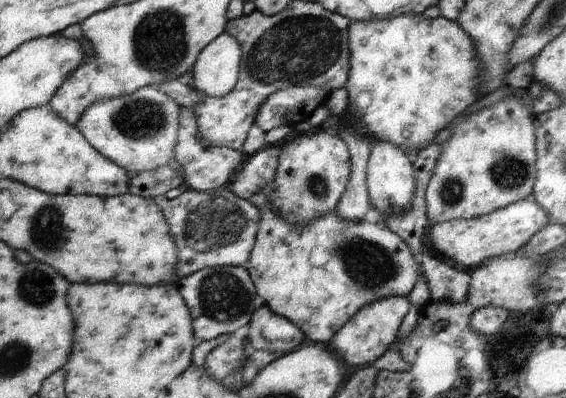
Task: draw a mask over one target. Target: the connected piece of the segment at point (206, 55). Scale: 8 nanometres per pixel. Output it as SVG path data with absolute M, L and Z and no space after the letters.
M223 32L197 56L192 67L199 93L218 98L237 85L242 49L240 43Z

